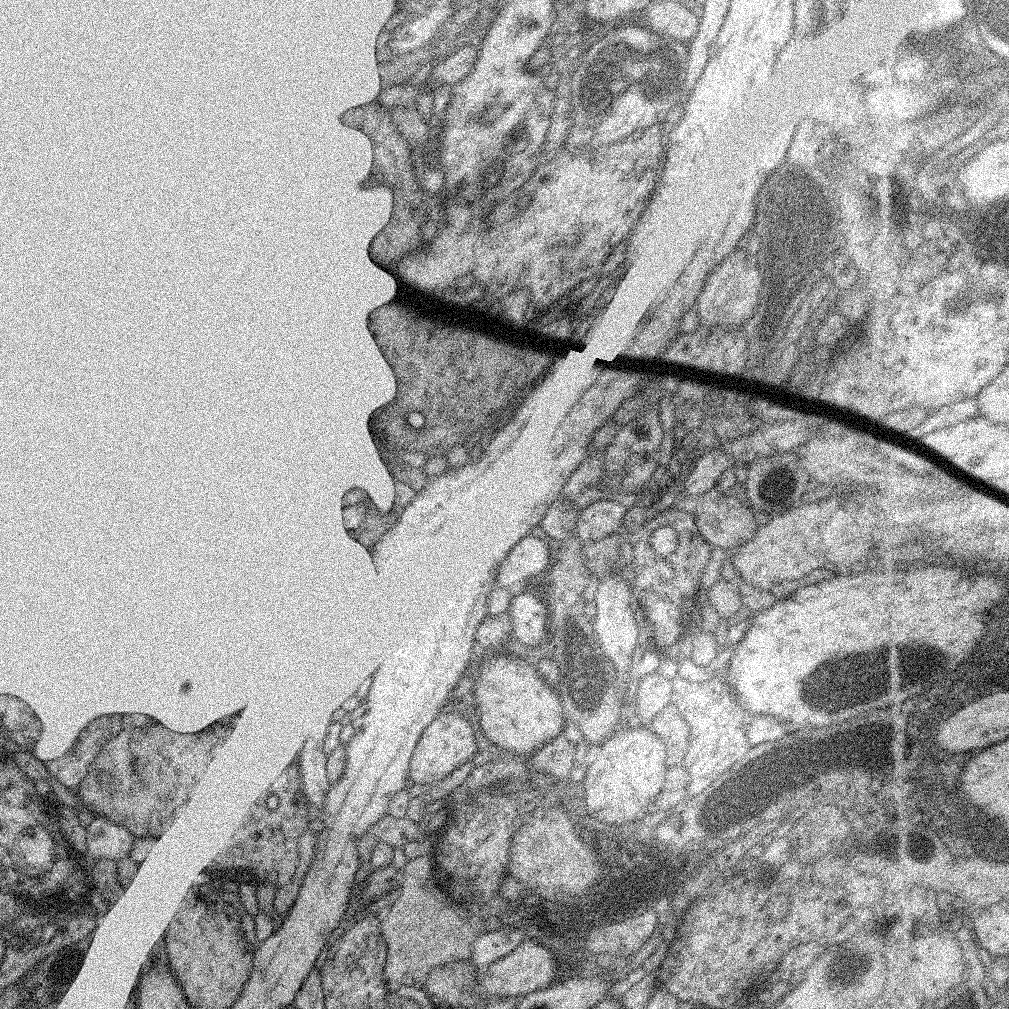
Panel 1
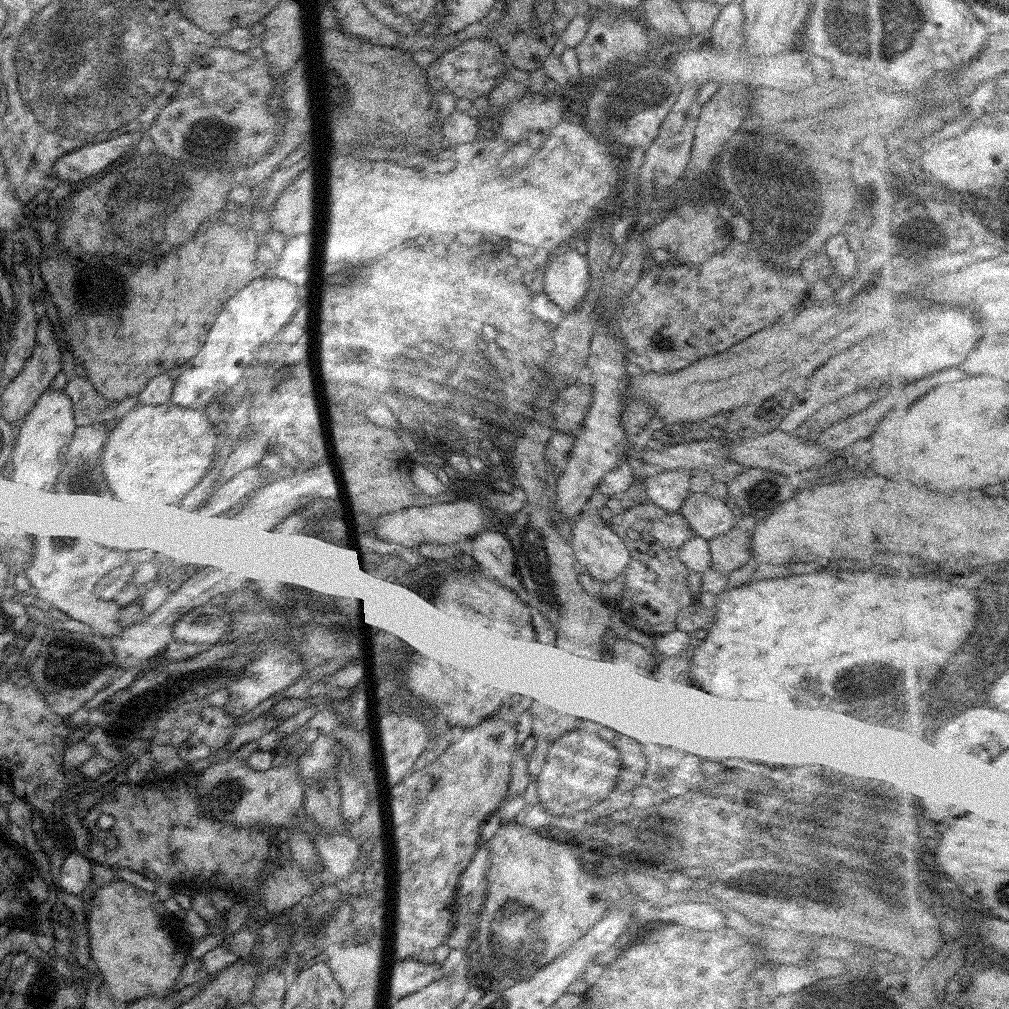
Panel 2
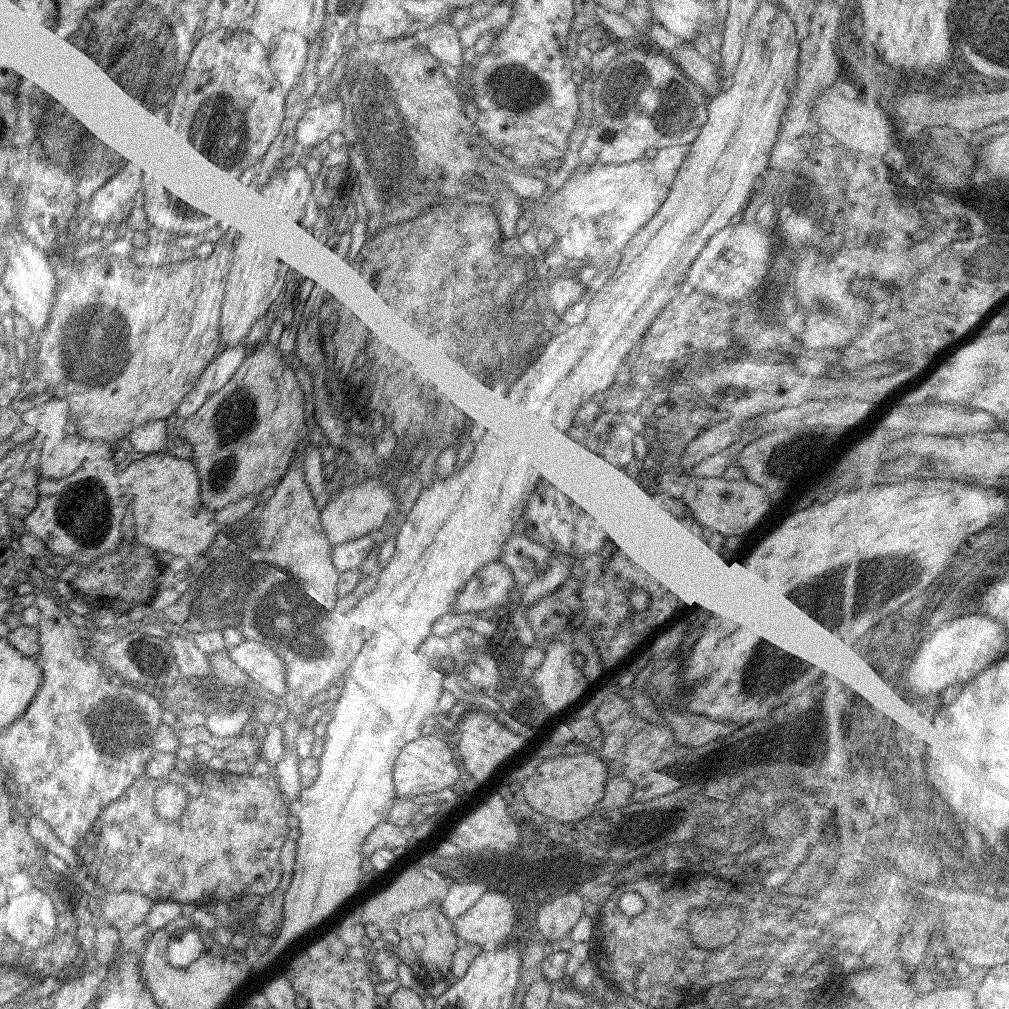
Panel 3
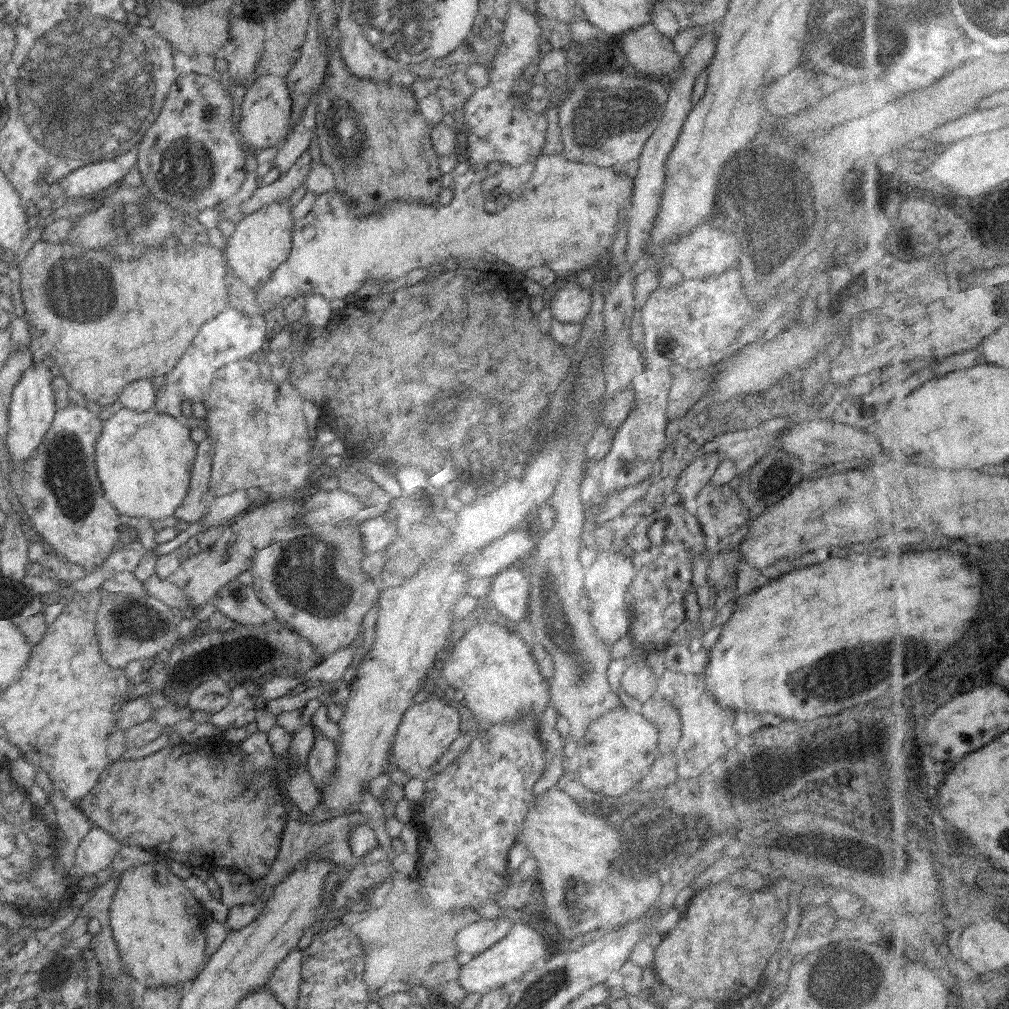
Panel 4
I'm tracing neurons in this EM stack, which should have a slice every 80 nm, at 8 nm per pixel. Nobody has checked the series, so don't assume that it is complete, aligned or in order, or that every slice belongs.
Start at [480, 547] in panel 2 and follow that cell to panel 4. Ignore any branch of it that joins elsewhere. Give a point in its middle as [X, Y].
[510, 590]

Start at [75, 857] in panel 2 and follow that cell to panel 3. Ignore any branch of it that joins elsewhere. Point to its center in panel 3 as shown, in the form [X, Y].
[126, 912]

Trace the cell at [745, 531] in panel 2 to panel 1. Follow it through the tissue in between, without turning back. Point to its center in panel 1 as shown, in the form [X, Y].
[725, 597]

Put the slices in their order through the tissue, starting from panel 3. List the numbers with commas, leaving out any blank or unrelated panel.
3, 1, 4, 2

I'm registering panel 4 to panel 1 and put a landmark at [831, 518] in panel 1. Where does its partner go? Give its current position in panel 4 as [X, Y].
[836, 498]

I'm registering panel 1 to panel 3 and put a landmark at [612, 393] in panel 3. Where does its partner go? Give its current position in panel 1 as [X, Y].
[645, 400]

